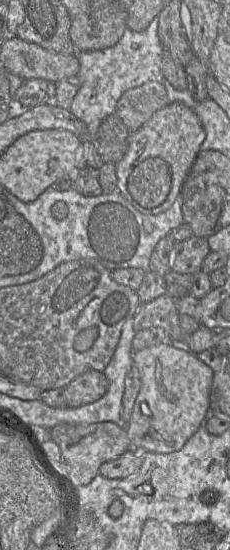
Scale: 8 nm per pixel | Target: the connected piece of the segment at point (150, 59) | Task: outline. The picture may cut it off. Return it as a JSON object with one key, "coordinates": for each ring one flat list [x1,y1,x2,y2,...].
{"coordinates":[[156,16,141,32,126,27,120,40,112,47,96,51,78,51,80,62,78,77,81,86,69,110,87,126,86,139,94,140,101,122,113,114,122,94,148,81,162,83,161,60,163,46,158,36,159,18]]}

